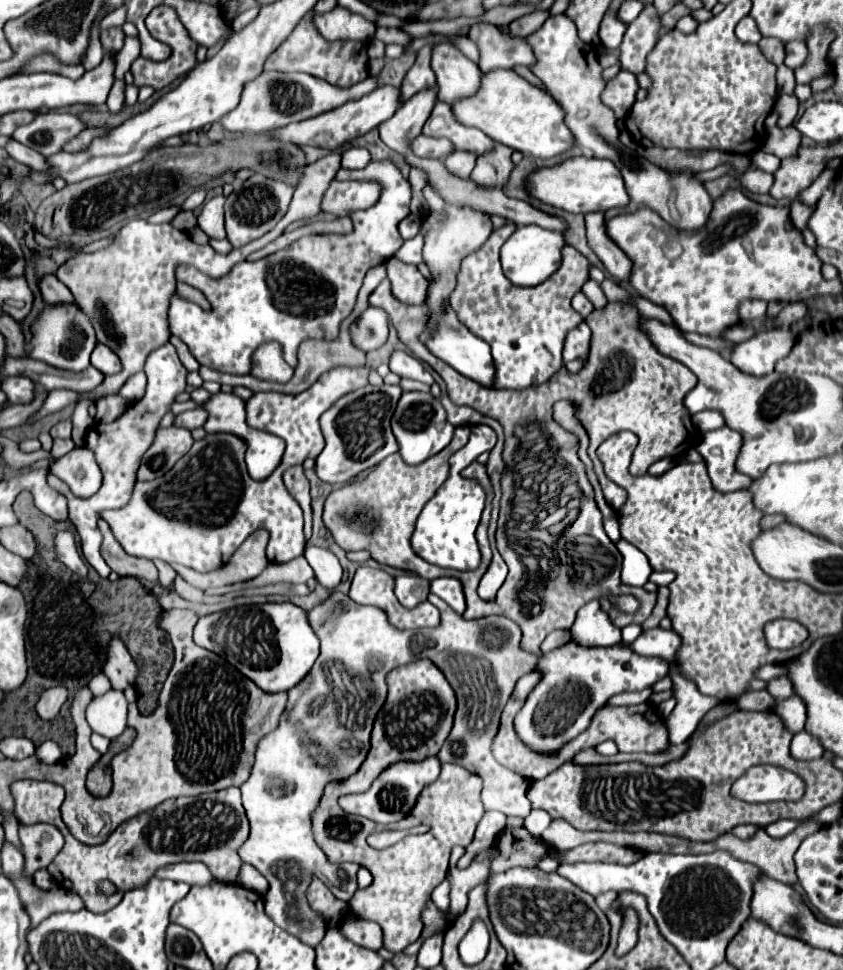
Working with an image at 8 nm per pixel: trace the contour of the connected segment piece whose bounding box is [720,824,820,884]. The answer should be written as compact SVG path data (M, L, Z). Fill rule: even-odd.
M802 824L798 826L792 834L784 836L782 840L774 840L766 834L766 830L758 830L756 836L752 836L750 840L740 840L736 838L734 834L726 832L720 836L720 850L730 850L734 852L734 856L738 856L740 860L750 860L752 864L756 864L758 868L762 868L764 874L768 874L770 878L778 880L778 882L784 882L784 884L794 884L796 882L796 868L794 868L794 852L798 850L798 846L802 844L802 840L806 836L810 836L814 830L818 830L820 826L816 824Z

